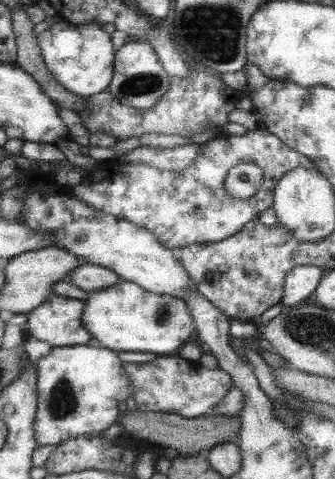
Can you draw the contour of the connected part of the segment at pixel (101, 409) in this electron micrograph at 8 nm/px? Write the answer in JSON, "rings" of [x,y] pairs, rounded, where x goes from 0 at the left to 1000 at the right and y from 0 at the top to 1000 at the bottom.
{"rings":[[[155,724],[107,754],[113,846],[101,866],[107,929],[179,929],[233,908],[316,900],[352,879],[358,850],[394,829],[394,800],[370,779],[346,733],[310,724]]]}

